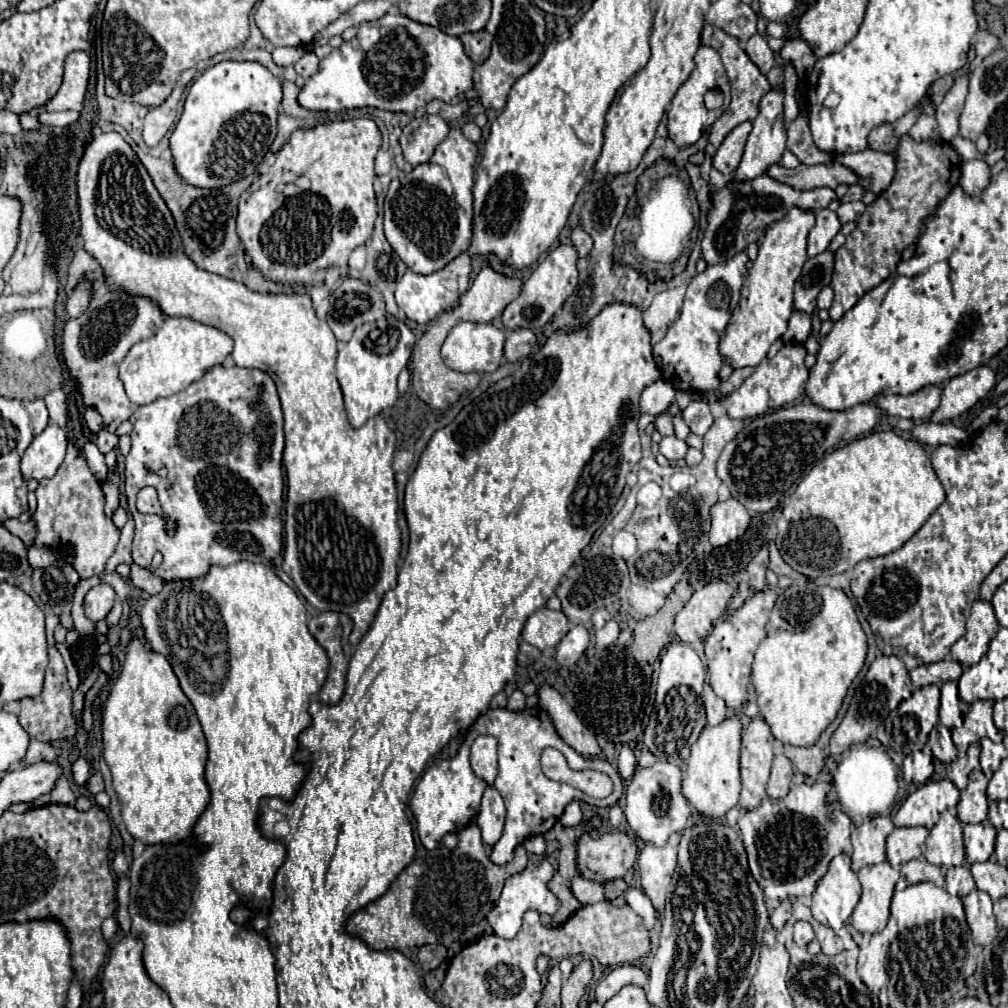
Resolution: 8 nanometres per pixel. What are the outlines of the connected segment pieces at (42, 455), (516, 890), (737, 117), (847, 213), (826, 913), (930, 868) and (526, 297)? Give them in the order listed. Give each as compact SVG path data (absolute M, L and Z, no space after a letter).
M47 426L39 436L33 438L25 450L19 470L23 480L51 478L65 458L67 432L59 426Z
M529 860L527 868L525 868L523 872L509 876L509 880L507 880L505 886L503 886L501 898L497 900L495 908L493 908L493 910L489 912L489 916L487 916L493 932L495 932L499 938L515 938L515 934L517 934L519 928L521 928L521 918L523 918L525 910L529 910L529 908L535 910L535 912L539 912L539 914L549 914L549 916L553 916L553 914L557 912L557 908L561 906L561 902L557 900L557 896L555 896L555 894L549 890L549 886L547 886L549 880L553 878L553 874L555 874L555 868L553 868L553 864L551 864L549 860L543 860L543 862L539 862L539 864L533 864L533 862Z
M705 24L703 34L701 34L701 42L707 44L707 46L713 46L721 54L721 60L723 60L723 66L725 66L725 72L727 72L729 84L731 84L731 104L729 104L731 112L723 112L721 118L715 120L715 124L711 126L711 132L709 132L709 142L717 148L723 142L723 138L735 126L739 126L745 120L753 120L759 114L759 100L771 90L771 86L769 86L767 78L759 72L759 68L749 60L749 56L745 54L745 50L741 48L737 38L721 32L719 28L715 28L711 24Z
M849 202L849 204L841 204L837 210L837 216L843 224L847 222L855 222L861 214L865 212L865 204L863 202Z
M847 854L835 856L813 892L813 918L833 930L839 930L849 920L859 896L861 884L857 874L851 870L851 858Z
M925 858L909 860L901 866L901 880L897 884L897 890L905 888L907 884L919 884L919 882L933 882L935 886L945 886L945 876L939 866L929 864Z
M557 246L551 250L545 260L539 262L539 266L533 270L533 274L525 280L523 292L507 304L507 308L501 314L503 326L509 330L517 328L541 328L545 326L551 316L563 306L563 302L571 296L571 292L577 286L577 250L573 246Z

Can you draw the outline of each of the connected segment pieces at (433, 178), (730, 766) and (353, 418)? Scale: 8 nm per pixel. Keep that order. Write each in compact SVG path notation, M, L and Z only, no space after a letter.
M451 128L427 164L415 166L409 174L389 184L385 198L385 238L413 272L439 272L449 260L467 252L473 236L471 188L477 154L477 146L461 134L461 128Z
M727 716L717 726L707 724L697 742L691 746L691 756L687 760L687 776L683 780L683 794L699 814L709 818L723 818L733 806L737 806L741 792L739 750L741 720L737 716Z
M387 316L385 320L373 322L373 324L361 324L355 330L353 338L339 350L337 380L341 384L341 390L343 390L343 396L345 396L345 411L353 428L363 426L369 418L377 416L381 410L391 408L397 402L397 396L399 396L399 392L397 392L397 376L409 362L409 356L411 356L411 350L413 350L413 344L415 344L415 336L413 336L413 332L409 330L409 326L405 322L399 322L395 318L389 324L389 318L395 318L395 316Z

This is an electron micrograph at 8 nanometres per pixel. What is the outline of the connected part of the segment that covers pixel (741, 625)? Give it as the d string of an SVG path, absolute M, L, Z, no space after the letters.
M775 590L755 592L739 610L717 620L713 632L705 640L705 656L709 666L709 684L713 692L727 702L729 710L739 710L749 698L749 676L753 654L759 642L765 638L765 624L769 620L769 612L777 600Z

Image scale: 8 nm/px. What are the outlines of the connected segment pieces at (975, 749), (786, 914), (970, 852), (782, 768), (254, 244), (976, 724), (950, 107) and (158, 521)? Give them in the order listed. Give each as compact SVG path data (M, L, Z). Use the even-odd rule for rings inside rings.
M975 742L975 744L971 744L969 746L969 750L967 750L967 754L963 756L963 758L959 758L959 760L955 760L955 762L951 762L949 766L947 766L947 778L959 788L959 790L965 790L967 788L967 776L969 776L969 772L975 768L975 766L979 766L979 744Z
M783 900L781 906L775 908L775 910L771 912L771 924L773 924L775 928L783 928L785 922L791 918L791 914L793 914L791 902L789 902L789 900Z
M989 820L979 824L965 824L963 826L963 840L965 840L965 854L969 864L985 862L995 850L995 828Z
M785 754L775 756L773 768L771 768L771 778L767 784L767 794L771 798L785 798L789 792L793 780L793 764Z
M357 118L357 120L341 120L341 122L331 122L331 124L319 124L315 128L299 128L291 134L291 138L285 142L285 146L279 150L275 164L269 168L267 174L259 176L257 182L241 194L239 198L239 214L237 214L237 234L245 246L245 252L251 256L253 266L267 278L273 282L281 282L281 284L295 284L295 282L315 282L317 280L317 272L331 268L331 266L347 266L347 258L351 254L351 250L355 250L357 246L365 244L371 234L373 234L373 222L377 218L377 200L375 200L375 192L373 192L373 182L375 182L375 170L373 170L373 162L375 162L375 154L381 146L381 132L377 128L377 124L369 118Z
M977 700L971 704L967 716L965 716L965 726L975 732L979 738L989 738L993 742L1003 740L1003 732L995 728L993 724L993 704L989 700Z
M969 74L957 78L951 90L945 94L943 102L935 108L937 122L939 122L939 134L945 142L953 140L959 134L959 116L965 104L967 86L969 86Z
M215 366L207 372L201 380L193 382L185 390L157 398L147 406L139 406L137 412L129 418L133 424L131 432L131 452L125 458L125 486L127 486L127 500L129 510L135 520L135 538L133 538L133 560L141 568L151 566L151 558L155 552L163 554L161 566L155 574L169 582L169 580L193 580L207 574L211 564L229 566L239 560L249 562L269 562L281 554L283 548L283 522L281 522L281 508L283 508L283 470L281 470L281 456L283 456L283 412L279 404L279 394L275 382L269 374L255 370L255 368L225 368ZM247 408L255 408L255 418L249 422L251 434L243 432L239 426L235 434L241 438L241 452L235 446L231 414L239 414ZM167 468L169 476L159 478L157 470ZM145 486L153 486L159 494L159 502L163 512L169 518L175 518L179 528L175 536L165 534L165 520L157 514L141 514L135 508L137 492Z

